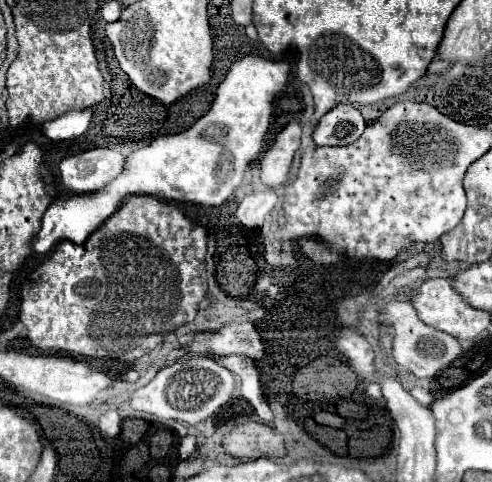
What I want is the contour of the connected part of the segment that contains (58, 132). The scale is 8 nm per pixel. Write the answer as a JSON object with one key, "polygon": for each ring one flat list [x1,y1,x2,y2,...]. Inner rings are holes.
{"polygon":[[90,109,86,111,70,111,60,115,58,119,52,119,48,123,42,125,44,135,50,137,52,141,64,141,64,139,72,139,78,137,82,133,86,133,88,123,90,123]]}

